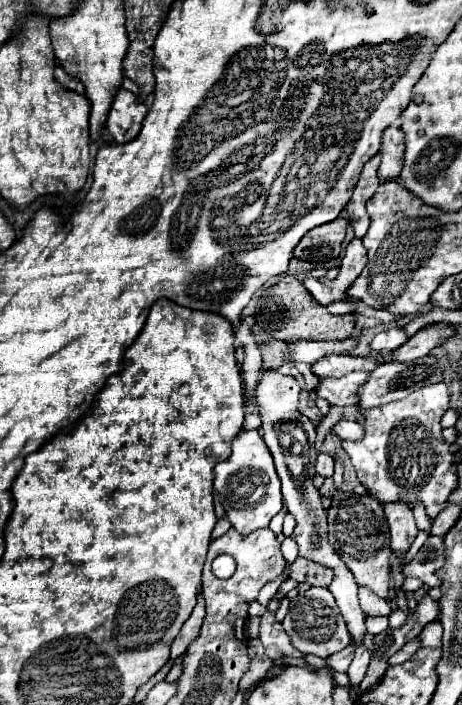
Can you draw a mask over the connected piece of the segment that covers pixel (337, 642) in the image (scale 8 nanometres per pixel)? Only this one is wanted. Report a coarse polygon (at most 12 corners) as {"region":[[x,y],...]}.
{"region":[[329,588],[297,594],[283,620],[301,654],[351,642]]}

